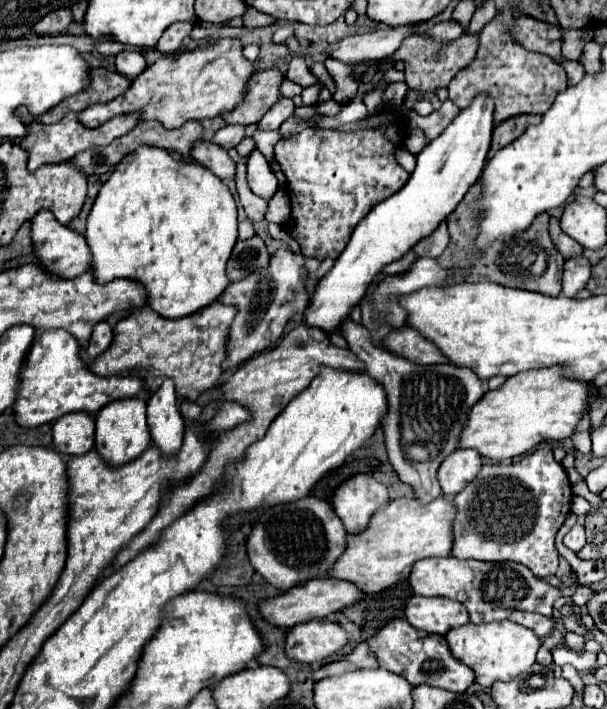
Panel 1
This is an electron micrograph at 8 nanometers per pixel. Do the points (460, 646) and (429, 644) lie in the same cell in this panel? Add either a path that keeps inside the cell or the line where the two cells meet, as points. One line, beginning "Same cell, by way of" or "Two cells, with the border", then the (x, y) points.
Two cells, with the border (445, 636), (451, 653), (459, 661), (473, 669), (476, 682)

